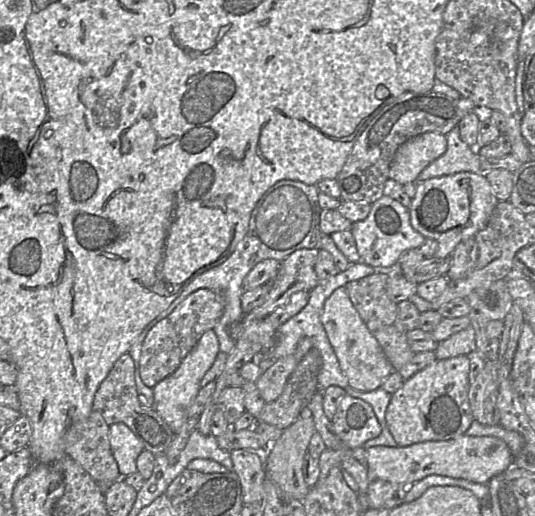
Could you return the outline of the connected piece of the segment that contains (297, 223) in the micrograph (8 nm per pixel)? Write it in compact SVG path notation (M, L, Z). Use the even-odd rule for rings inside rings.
M287 180L287 181L279 181L274 186L270 188L265 195L259 196L257 198L257 209L253 212L253 215L249 221L248 232L246 233L243 240L241 240L232 254L220 265L211 268L210 270L204 272L203 274L195 277L190 282L188 282L183 289L180 291L178 296L173 300L170 306L161 312L155 319L153 319L149 324L145 326L140 335L134 340L131 348L128 351L128 354L132 357L134 363L134 378L136 383L136 389L138 394L143 395L147 401L147 408L154 408L154 398L153 398L153 390L150 387L147 387L141 377L139 372L139 359L141 355L141 348L143 341L150 331L150 329L160 320L167 317L176 306L181 303L189 294L198 290L198 289L209 289L218 294L220 294L224 301L224 311L219 319L216 326L213 328L215 331L218 341L219 341L219 350L221 353L228 354L234 347L236 341L230 335L230 327L238 323L242 320L244 313L241 309L241 295L244 292L242 285L243 280L246 275L250 272L250 270L259 262L266 259L274 259L279 261L280 263L286 259L290 254L299 249L318 249L319 240L322 234L320 232L320 213L321 208L318 203L318 188L316 185L307 185L299 181Z

